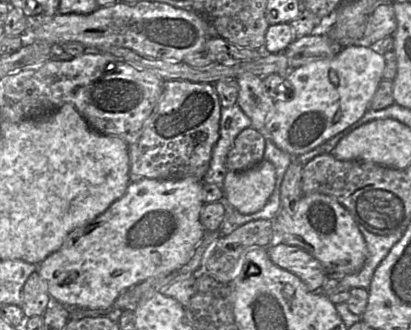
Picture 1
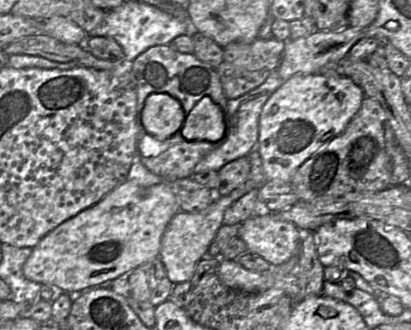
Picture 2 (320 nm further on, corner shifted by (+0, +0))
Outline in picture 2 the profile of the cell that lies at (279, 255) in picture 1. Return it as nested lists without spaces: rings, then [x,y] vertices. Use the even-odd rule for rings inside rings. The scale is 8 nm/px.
[[[277,212],[247,218],[241,223],[237,237],[245,242],[249,253],[261,256],[274,266],[286,263],[300,252],[301,231],[292,222],[281,219]]]

